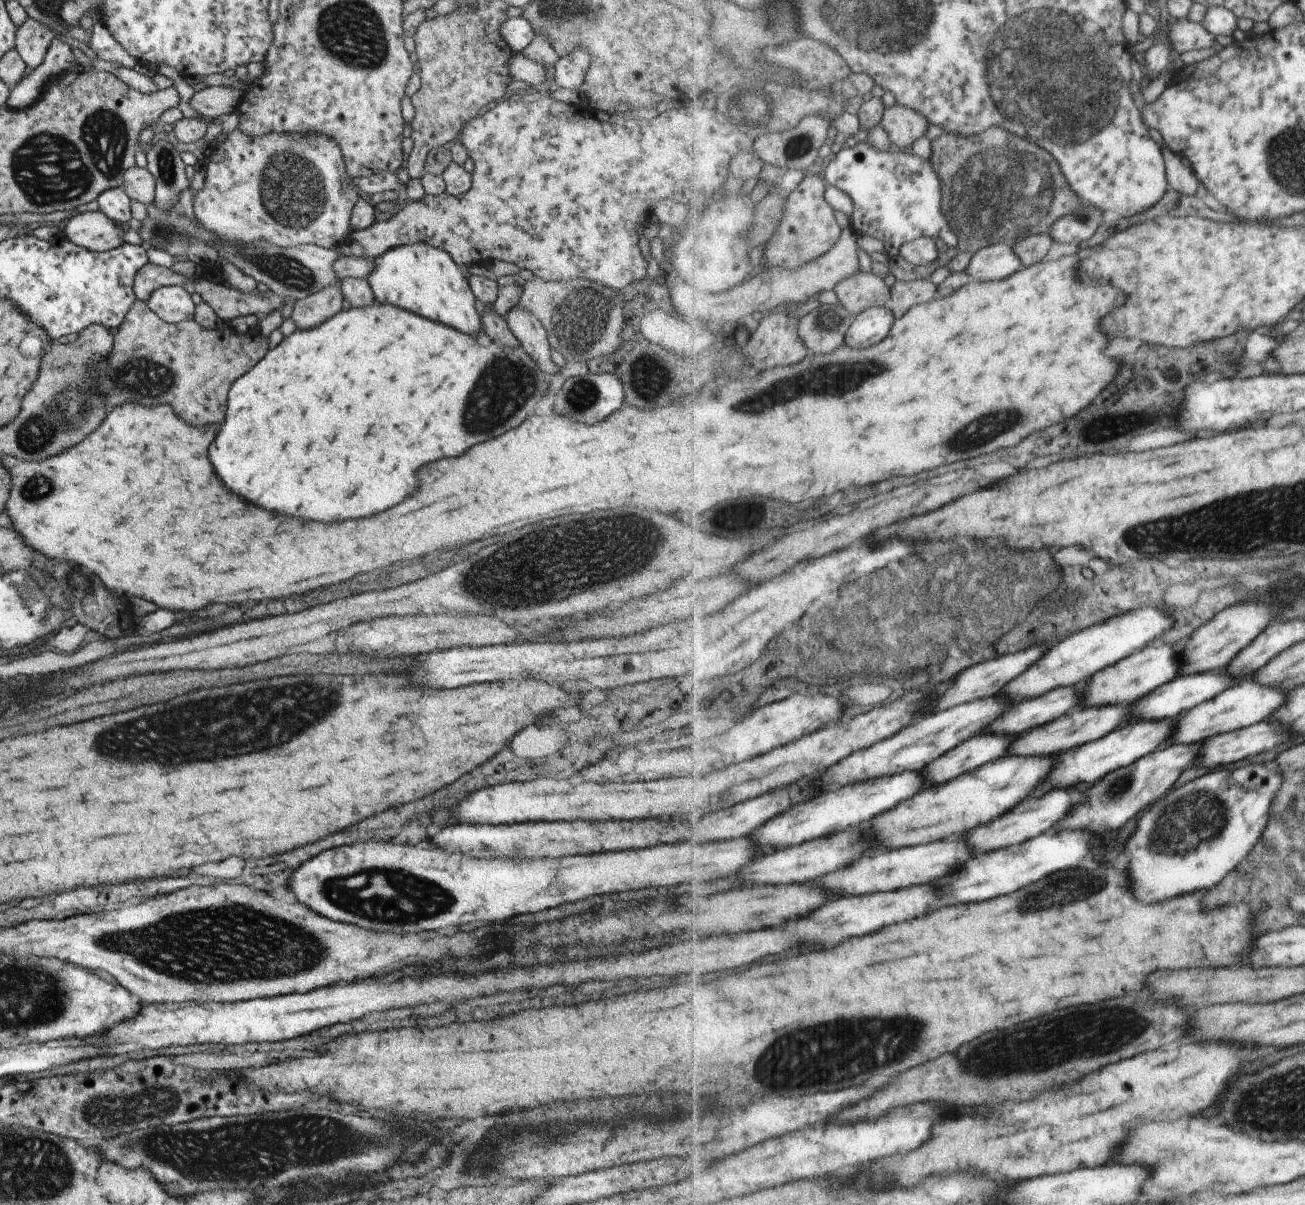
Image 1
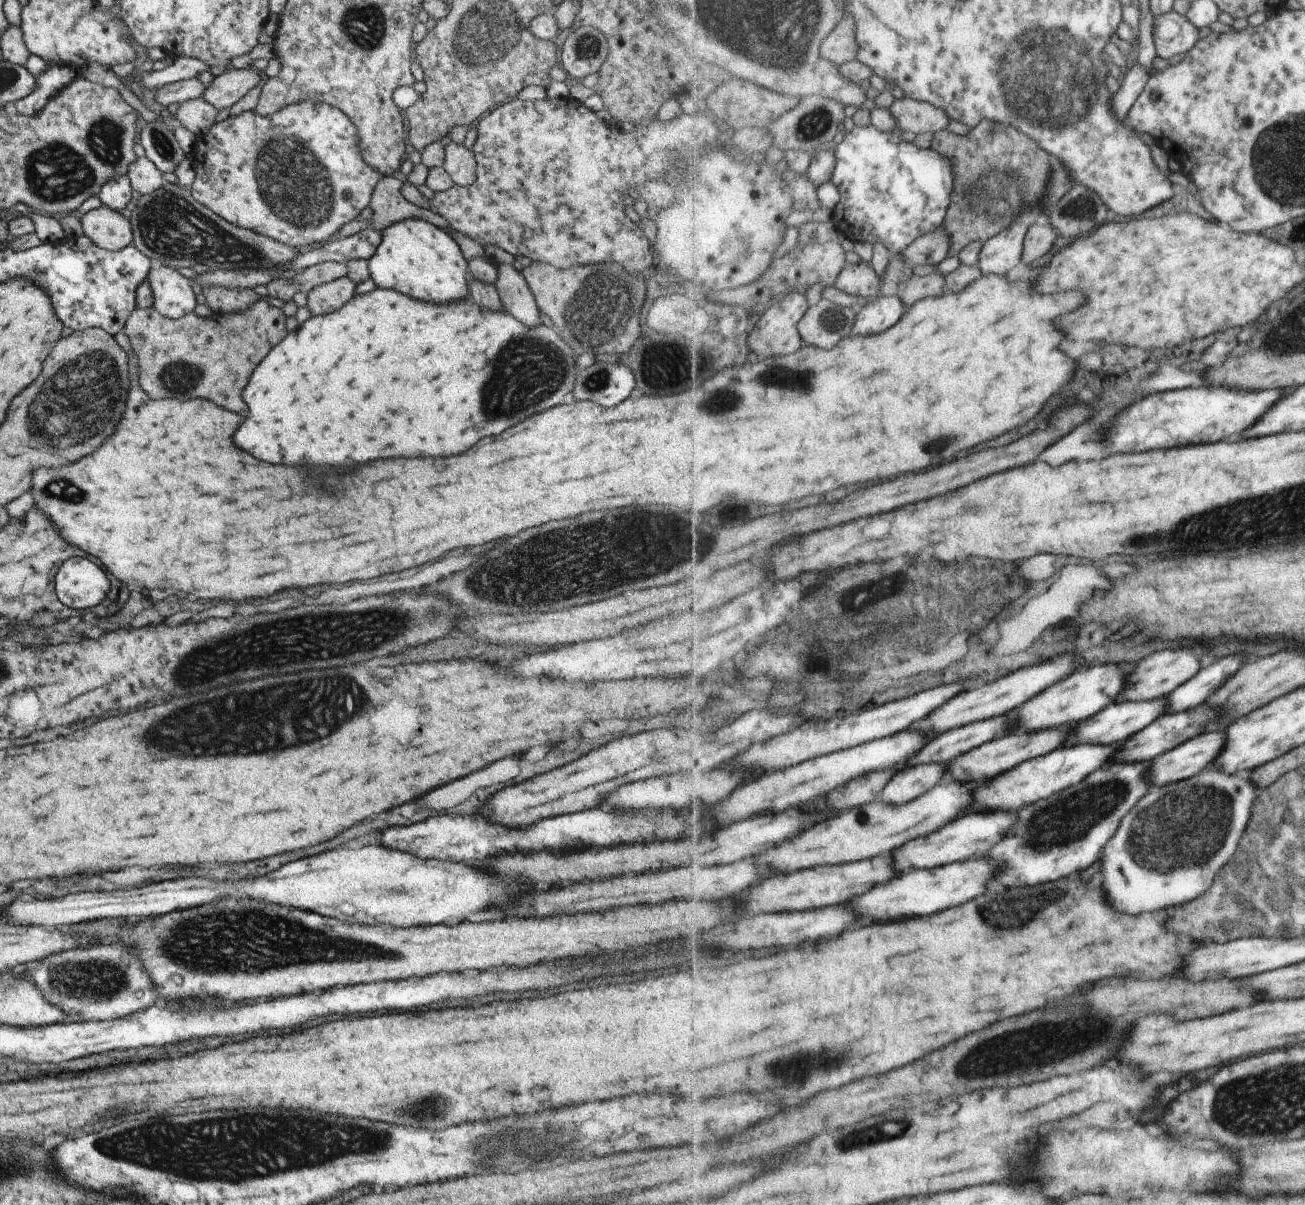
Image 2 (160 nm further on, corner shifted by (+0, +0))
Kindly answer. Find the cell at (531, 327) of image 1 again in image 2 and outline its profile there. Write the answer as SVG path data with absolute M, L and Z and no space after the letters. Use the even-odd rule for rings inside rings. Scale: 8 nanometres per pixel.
M512 265L496 266L494 287L503 302L503 308L528 327L534 327L541 323L538 306L525 278L519 271L515 271Z

